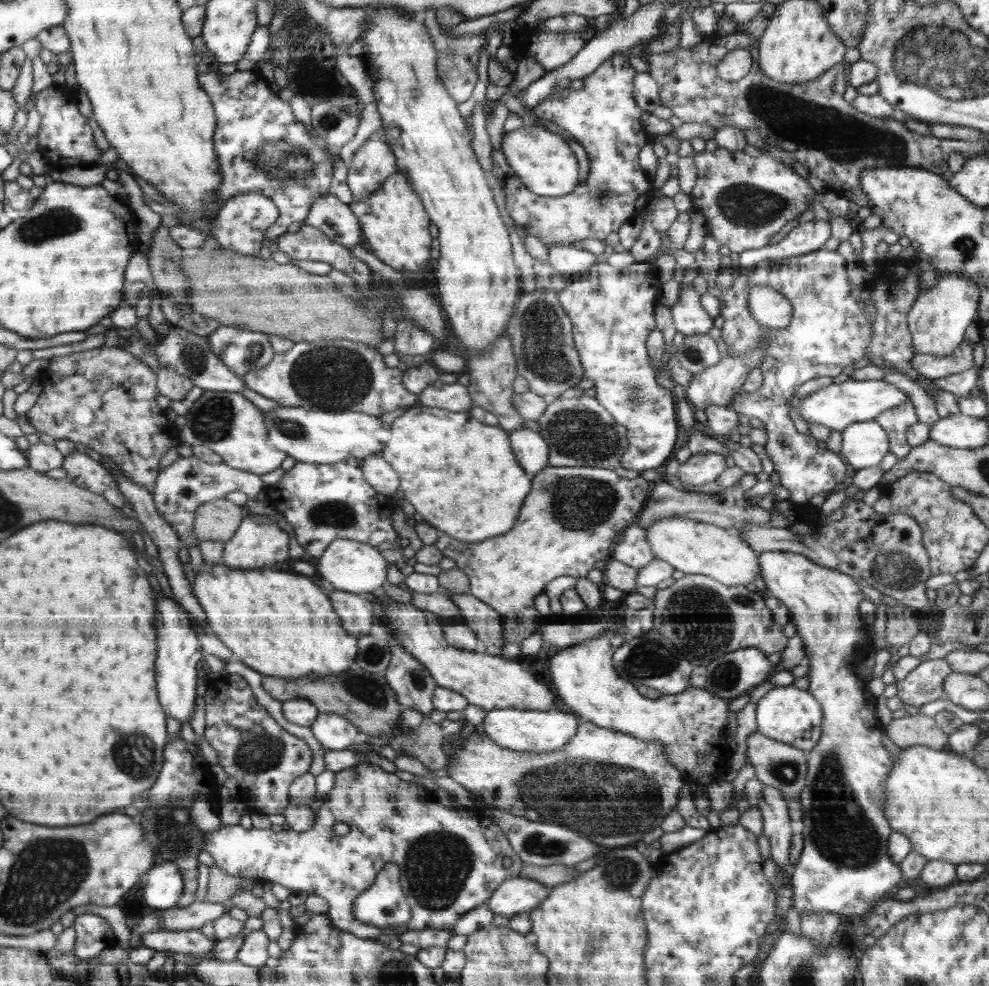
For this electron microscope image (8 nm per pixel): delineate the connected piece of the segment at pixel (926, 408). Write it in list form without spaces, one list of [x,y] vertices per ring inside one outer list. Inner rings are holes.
[[[902,373],[887,374],[883,379],[908,395],[909,401],[914,405],[919,422],[930,426],[938,423],[940,416],[937,413],[933,397],[927,391]]]

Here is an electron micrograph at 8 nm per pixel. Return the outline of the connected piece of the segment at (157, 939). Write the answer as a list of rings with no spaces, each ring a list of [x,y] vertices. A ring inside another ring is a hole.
[[[201,929],[147,932],[142,934],[140,941],[141,946],[165,952],[183,952],[199,959],[210,957],[216,943],[204,935]]]

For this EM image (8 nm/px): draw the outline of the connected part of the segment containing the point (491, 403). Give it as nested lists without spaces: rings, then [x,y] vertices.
[[[502,332],[502,335],[492,342],[492,349],[482,351],[482,353],[474,353],[474,355],[470,355],[468,360],[470,381],[467,391],[472,399],[473,406],[490,412],[498,420],[500,428],[507,433],[524,428],[523,419],[516,412],[513,403],[513,396],[515,395],[513,382],[518,374],[516,358],[508,332]]]

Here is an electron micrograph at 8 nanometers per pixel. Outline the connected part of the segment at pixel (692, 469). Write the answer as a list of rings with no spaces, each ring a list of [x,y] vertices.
[[[720,453],[692,455],[678,467],[677,477],[686,484],[706,484],[717,480],[727,467]]]

